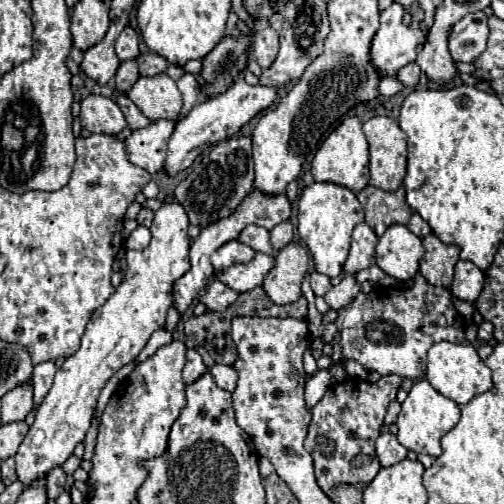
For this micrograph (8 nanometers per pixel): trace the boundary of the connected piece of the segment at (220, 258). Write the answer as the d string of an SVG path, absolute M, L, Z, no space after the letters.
M231 240L231 242L227 242L215 250L215 254L211 256L211 262L213 262L215 270L223 270L235 262L251 262L253 256L255 256L253 248L249 248L243 242Z

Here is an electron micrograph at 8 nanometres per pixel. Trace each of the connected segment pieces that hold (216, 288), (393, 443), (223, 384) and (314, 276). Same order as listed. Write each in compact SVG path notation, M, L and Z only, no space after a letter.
M211 280L211 282L207 284L207 290L205 290L201 302L207 306L209 312L221 312L221 310L225 310L229 304L233 304L233 302L237 300L237 296L239 296L239 294L237 294L235 290L227 288L227 286L221 284L219 280Z
M387 432L377 438L377 458L383 468L389 468L407 458L407 448L403 448L397 438Z
M215 364L211 370L209 370L213 376L215 376L215 382L219 388L223 390L229 390L233 392L237 388L237 370L233 366L225 366L225 364Z
M311 272L311 288L315 292L315 296L325 296L325 292L331 288L331 280L325 274L319 272Z

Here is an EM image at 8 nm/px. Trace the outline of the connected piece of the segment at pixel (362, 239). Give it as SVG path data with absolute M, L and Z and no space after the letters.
M365 222L357 224L351 234L351 250L343 266L343 274L359 272L375 264L375 244L377 244L377 234L373 232L373 228Z

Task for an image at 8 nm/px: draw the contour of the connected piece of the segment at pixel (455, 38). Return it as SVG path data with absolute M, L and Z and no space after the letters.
M473 12L463 16L451 30L449 52L453 60L473 62L487 46L487 16L483 12Z

